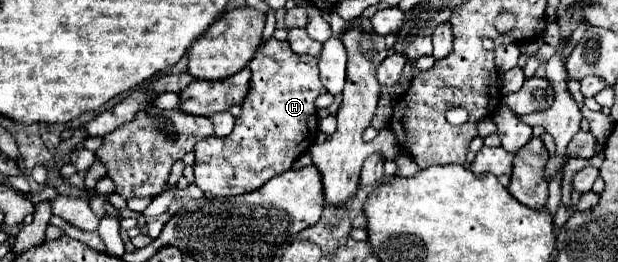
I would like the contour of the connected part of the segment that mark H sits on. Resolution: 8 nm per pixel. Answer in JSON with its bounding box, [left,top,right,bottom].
[195,37,327,197]

